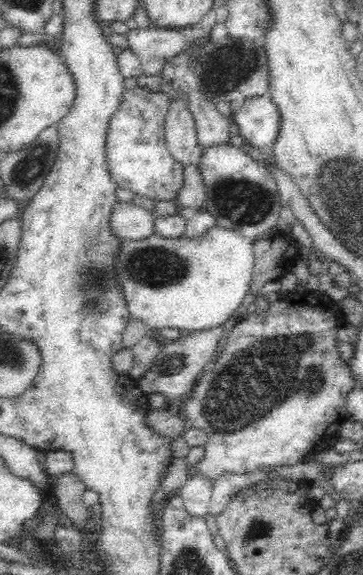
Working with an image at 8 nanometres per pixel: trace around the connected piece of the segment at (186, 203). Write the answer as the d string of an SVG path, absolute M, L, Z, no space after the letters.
M198 150L194 154L192 161L184 166L182 189L180 189L180 193L176 195L175 200L180 207L203 209L206 199L208 199L202 170L200 170L200 157L202 157L202 151Z

